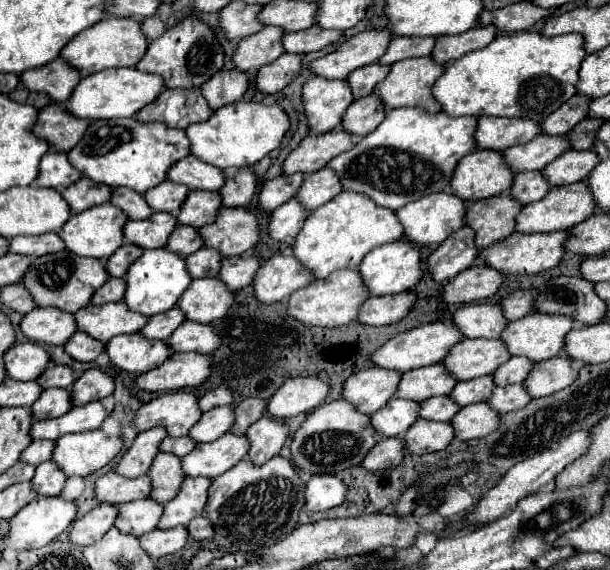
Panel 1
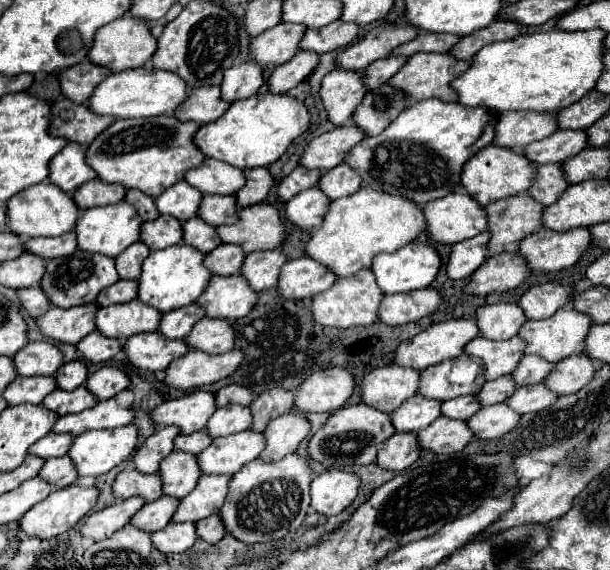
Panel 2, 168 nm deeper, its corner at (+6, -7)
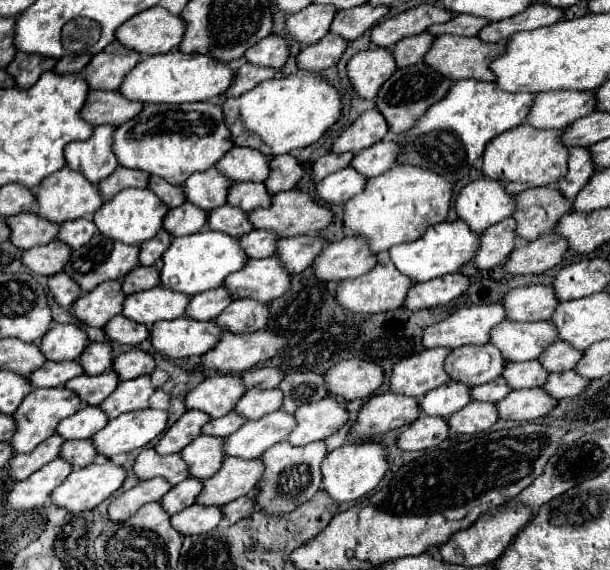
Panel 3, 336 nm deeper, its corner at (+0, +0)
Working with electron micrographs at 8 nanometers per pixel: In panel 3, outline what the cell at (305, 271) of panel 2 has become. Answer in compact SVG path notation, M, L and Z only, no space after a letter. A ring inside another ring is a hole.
M346 236L328 244L314 262L314 268L320 280L348 280L370 272L376 262L378 258L368 252L368 244L360 236Z

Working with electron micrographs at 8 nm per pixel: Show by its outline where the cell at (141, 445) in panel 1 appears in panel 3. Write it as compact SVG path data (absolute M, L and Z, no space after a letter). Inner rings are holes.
M188 410L172 428L168 428L162 436L162 440L156 446L158 454L174 454L180 452L186 444L190 444L194 438L200 436L200 428L210 420L206 412Z

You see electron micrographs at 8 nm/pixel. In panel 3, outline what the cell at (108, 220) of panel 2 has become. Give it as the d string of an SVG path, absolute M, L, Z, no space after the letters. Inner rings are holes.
M128 188L118 192L112 200L108 200L96 214L94 214L94 222L100 230L100 234L120 240L124 244L142 244L146 240L150 240L152 236L156 236L156 232L162 228L162 220L168 212L168 206L156 196L152 194L148 188Z

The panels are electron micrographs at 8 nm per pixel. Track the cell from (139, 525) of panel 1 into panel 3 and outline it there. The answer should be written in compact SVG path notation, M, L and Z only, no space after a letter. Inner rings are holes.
M192 476L182 480L180 484L172 486L172 490L162 498L164 510L172 516L172 514L192 506L196 502L196 498L198 498L198 492L202 492L202 488L204 488L204 482L200 482L200 480L192 478Z

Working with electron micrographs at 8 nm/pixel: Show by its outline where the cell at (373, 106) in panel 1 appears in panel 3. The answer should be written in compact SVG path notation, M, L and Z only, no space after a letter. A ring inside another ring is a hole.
M418 62L414 66L398 68L390 76L390 80L386 80L386 84L382 84L378 98L376 98L376 106L386 116L390 132L402 134L402 132L408 132L410 128L414 128L418 118L426 112L426 108L430 108L440 98L444 98L448 94L450 86L452 86L452 80L448 80L446 76L440 76L440 72L436 72L432 66Z

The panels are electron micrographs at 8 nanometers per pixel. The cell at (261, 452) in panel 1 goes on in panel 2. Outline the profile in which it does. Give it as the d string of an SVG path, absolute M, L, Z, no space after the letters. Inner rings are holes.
M288 413L272 419L262 433L266 439L266 447L260 453L260 459L266 463L272 463L282 459L288 453L294 453L298 443L308 435L308 429L310 429L310 423L306 421L304 415Z

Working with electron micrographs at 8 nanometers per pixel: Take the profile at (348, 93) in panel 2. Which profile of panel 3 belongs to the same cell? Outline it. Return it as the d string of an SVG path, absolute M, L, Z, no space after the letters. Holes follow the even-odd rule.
M368 48L348 62L348 76L362 98L376 98L380 86L394 74L396 62L388 48Z

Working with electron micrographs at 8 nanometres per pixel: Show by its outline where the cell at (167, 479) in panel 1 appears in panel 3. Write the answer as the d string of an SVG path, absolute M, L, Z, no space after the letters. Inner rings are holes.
M200 434L180 454L190 468L190 476L206 480L220 470L224 460L224 438Z

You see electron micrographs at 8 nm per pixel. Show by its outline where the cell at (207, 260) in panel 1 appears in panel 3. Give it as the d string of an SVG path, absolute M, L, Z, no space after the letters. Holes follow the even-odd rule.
M252 230L240 238L240 244L250 258L268 258L276 252L278 240L280 238L272 230Z

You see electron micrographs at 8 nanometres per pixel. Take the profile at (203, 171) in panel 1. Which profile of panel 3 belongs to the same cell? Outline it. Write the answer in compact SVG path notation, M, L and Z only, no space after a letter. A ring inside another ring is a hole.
M234 146L216 168L232 182L264 182L270 176L270 158L254 148Z

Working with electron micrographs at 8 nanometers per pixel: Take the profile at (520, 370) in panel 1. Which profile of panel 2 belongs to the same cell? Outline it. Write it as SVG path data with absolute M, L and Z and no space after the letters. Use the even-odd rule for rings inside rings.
M524 355L518 363L518 367L514 369L512 379L516 383L516 387L522 387L522 385L534 385L534 383L542 383L542 379L550 373L554 365L536 357L536 355Z

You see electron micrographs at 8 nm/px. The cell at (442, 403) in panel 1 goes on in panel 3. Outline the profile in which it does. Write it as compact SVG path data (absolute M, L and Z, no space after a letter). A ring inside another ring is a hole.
M496 378L494 382L488 384L480 384L476 388L472 388L472 398L474 400L482 400L482 402L500 402L506 394L510 394L512 388L508 388L508 384L504 384L504 378Z

